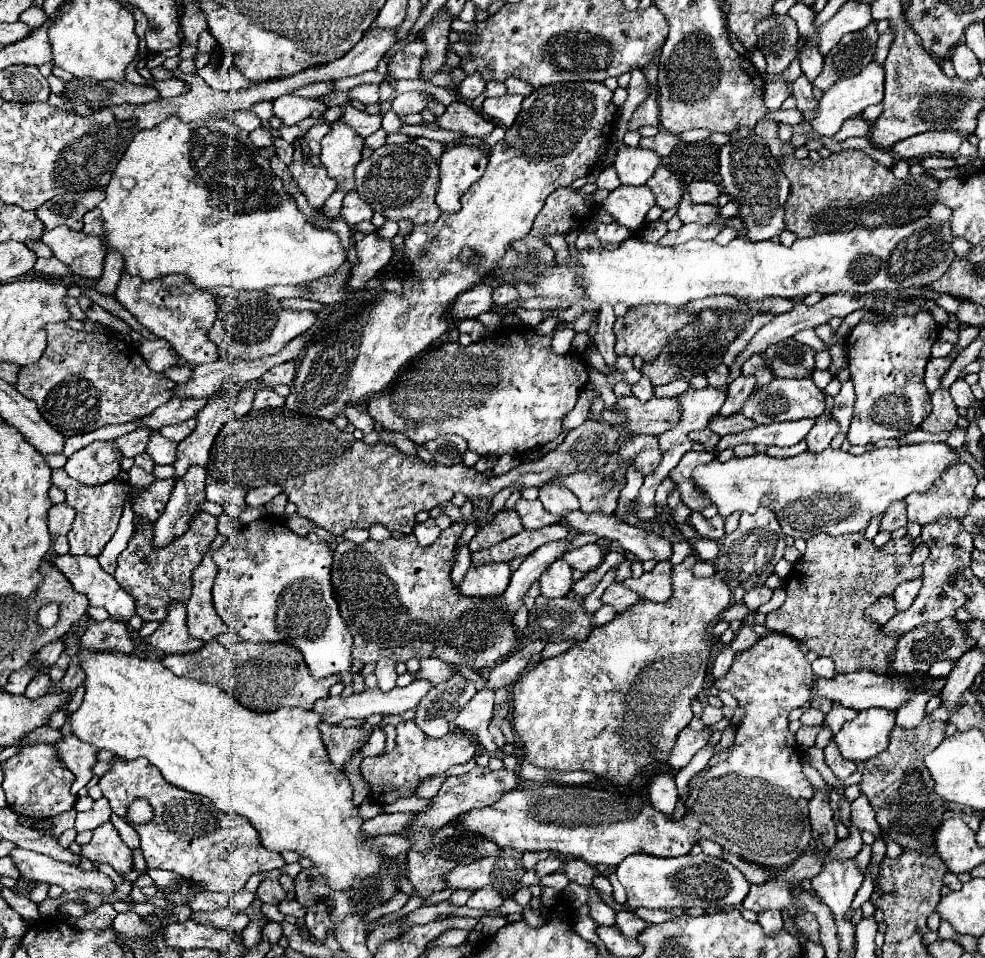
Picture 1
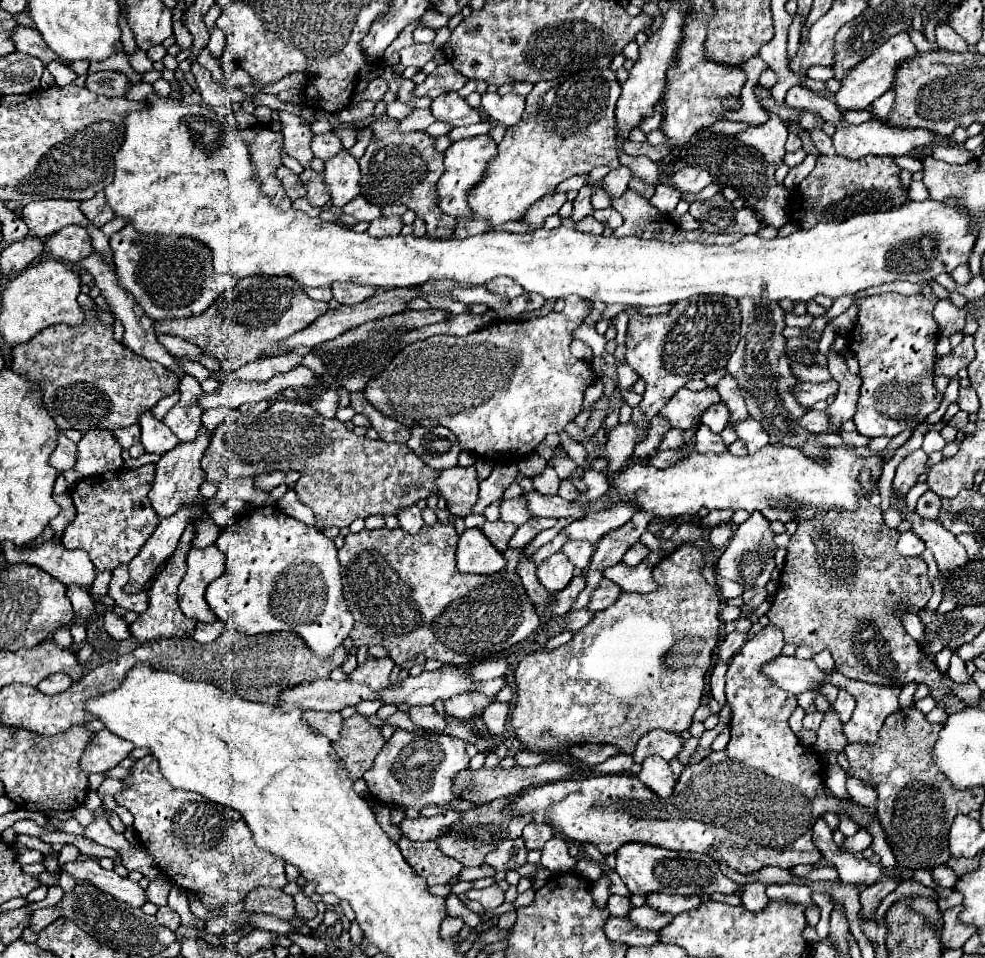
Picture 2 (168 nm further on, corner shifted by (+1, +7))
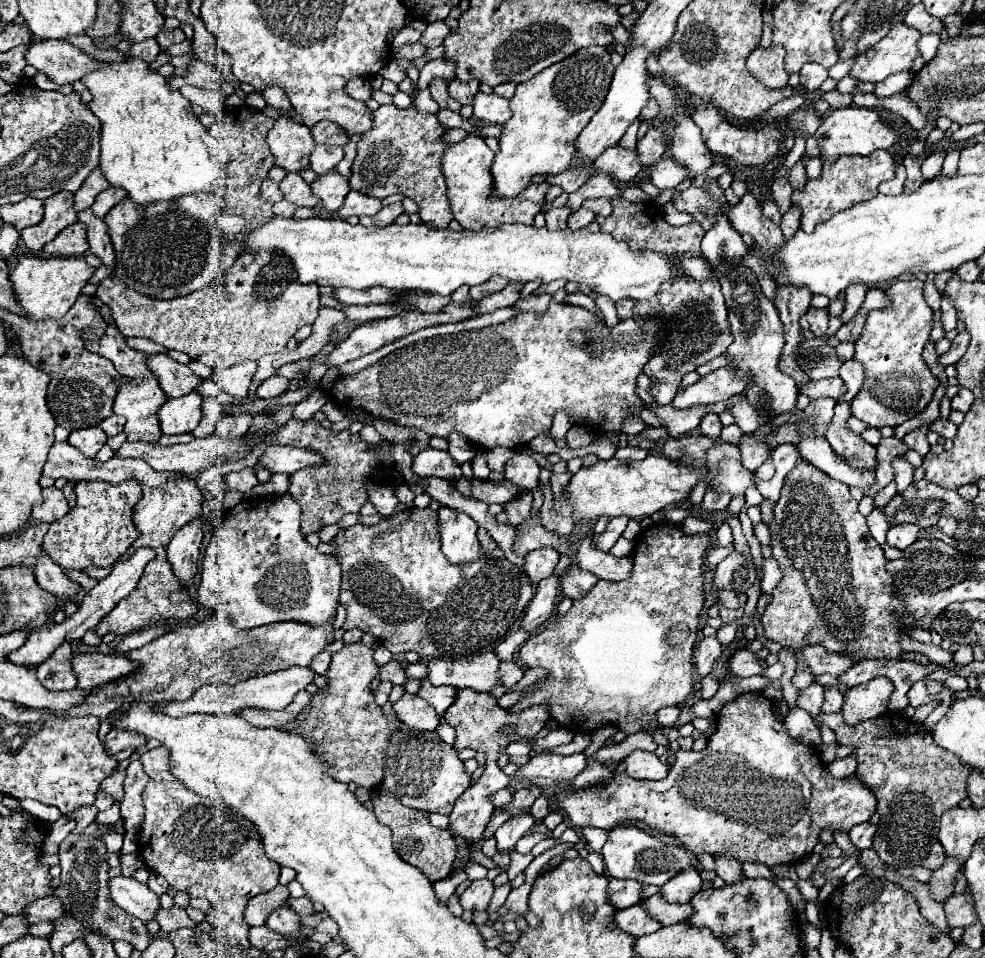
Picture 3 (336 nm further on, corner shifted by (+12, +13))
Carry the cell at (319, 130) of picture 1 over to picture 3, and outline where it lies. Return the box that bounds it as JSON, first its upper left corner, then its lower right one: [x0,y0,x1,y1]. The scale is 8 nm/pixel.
[310,143,344,175]

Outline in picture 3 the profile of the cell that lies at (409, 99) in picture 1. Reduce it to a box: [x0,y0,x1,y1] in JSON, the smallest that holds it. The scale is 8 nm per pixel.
[418,59,454,89]

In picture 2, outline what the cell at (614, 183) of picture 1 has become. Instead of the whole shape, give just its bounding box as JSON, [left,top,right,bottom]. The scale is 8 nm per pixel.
[571,187,595,223]

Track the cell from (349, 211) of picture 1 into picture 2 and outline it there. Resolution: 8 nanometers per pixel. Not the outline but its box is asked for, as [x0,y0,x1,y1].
[343,197,381,221]

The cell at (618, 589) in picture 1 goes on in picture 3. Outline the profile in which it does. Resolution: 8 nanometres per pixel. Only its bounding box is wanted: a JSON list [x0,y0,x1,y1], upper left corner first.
[562,567,598,601]

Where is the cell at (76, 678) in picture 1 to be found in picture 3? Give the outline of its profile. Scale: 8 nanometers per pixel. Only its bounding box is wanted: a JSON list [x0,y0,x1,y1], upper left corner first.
[34,553,82,601]

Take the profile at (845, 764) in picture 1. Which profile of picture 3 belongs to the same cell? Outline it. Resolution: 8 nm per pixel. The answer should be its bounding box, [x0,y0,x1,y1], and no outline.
[798,683,824,719]

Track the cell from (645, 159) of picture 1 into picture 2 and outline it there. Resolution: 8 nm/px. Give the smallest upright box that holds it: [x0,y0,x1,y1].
[601,165,631,199]

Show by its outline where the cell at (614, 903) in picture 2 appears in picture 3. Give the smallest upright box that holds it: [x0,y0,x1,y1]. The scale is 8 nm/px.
[608,877,642,909]

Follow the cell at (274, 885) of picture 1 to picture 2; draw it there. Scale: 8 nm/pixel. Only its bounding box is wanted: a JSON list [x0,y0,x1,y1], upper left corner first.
[245,887,295,921]

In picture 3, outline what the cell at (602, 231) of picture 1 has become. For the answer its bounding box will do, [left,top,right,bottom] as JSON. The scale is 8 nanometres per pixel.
[582,199,612,217]

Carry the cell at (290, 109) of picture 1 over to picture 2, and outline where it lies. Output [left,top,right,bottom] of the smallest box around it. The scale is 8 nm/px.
[279,111,313,169]

